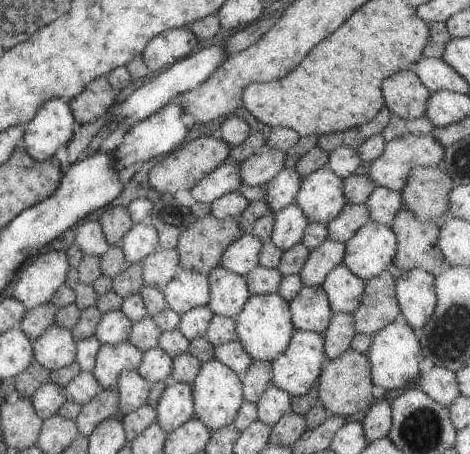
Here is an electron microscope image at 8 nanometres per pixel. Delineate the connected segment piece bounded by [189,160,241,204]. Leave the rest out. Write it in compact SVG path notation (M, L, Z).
M226 160L213 168L209 174L202 176L189 189L189 196L194 202L210 204L222 194L238 190L241 176L237 164Z

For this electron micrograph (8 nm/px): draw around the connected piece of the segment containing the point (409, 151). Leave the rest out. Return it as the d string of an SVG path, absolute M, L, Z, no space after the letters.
M403 134L392 138L385 143L383 152L371 162L367 178L376 187L388 188L392 191L400 191L408 170L415 166L440 167L444 148L431 135Z

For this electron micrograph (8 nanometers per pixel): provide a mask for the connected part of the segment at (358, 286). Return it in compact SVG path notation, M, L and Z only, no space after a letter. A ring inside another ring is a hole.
M343 263L329 270L320 284L326 294L331 312L345 314L352 313L357 308L364 286L364 280L351 274Z

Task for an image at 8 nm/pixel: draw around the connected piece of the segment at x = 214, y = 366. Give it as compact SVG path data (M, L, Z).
M215 359L200 363L199 372L190 384L192 386L192 403L194 416L210 431L216 431L225 425L231 425L237 410L244 401L238 374L231 372Z

